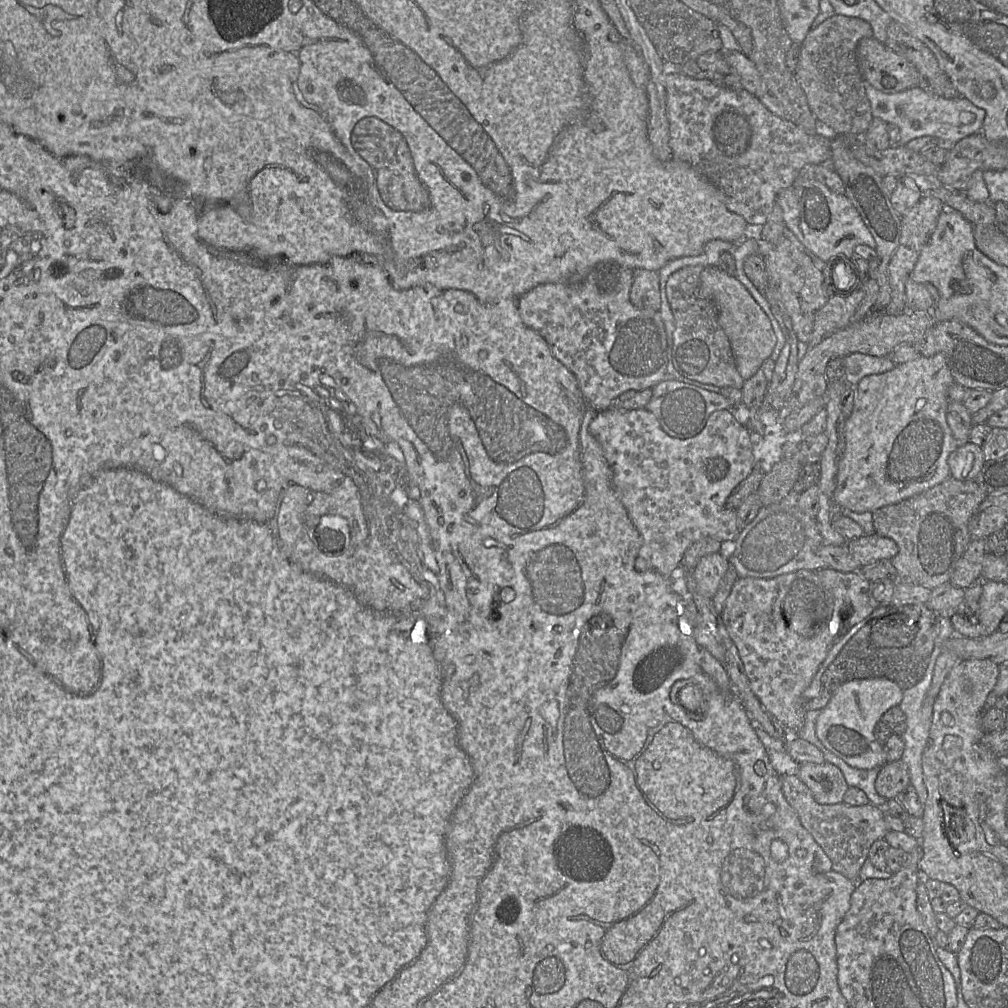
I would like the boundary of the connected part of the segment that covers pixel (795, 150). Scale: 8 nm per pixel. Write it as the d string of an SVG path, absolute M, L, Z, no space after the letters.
M663 72L662 80L666 90L666 109L669 121L669 146L672 151L672 158L688 163L702 177L714 185L723 194L727 209L730 212L743 217L749 225L764 225L768 215L773 209L776 198L781 191L790 187L793 182L808 169L808 167L818 164L828 164L831 159L831 143L833 138L831 133L827 131L808 133L803 128L771 113L760 100L744 88L741 90L729 90L717 86L709 80L693 79L679 73L664 74Z

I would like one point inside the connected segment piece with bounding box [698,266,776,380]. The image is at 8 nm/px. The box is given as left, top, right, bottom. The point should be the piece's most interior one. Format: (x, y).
(752, 339)

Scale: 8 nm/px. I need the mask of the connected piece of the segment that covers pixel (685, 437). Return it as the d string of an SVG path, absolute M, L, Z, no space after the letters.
M609 408L596 412L589 424L589 431L602 446L605 457L613 472L613 487L640 535L641 547L635 561L637 570L654 570L664 577L671 577L680 569L680 562L683 559L684 553L692 543L706 537L716 539L719 542L736 539L739 533L736 510L726 508L725 502L734 488L751 473L754 467L754 456L752 453L750 432L736 419L733 409L715 410L710 414L706 423L689 423L683 425L679 421L675 421L671 422L671 425L662 425L655 415L647 408L631 410Z

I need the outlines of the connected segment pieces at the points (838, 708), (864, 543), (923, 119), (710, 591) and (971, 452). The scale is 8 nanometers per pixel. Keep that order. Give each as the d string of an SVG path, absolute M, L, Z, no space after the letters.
M882 678L853 680L841 685L816 719L816 735L823 745L849 766L857 769L882 767L886 761L884 744L875 736L874 728L882 715L901 703L903 690Z
M878 534L848 540L845 546L862 567L884 559L891 560L898 553L898 546L892 539Z
M867 81L865 91L872 117L895 124L900 129L899 141L892 146L906 146L909 141L923 136L937 137L946 144L954 145L965 137L981 133L985 111L961 96L947 99L929 94L920 86L887 94L877 90Z
M720 552L702 557L692 571L697 591L713 598L729 566L729 560Z
M968 442L950 454L948 459L950 477L962 481L974 480L985 462L982 447Z

